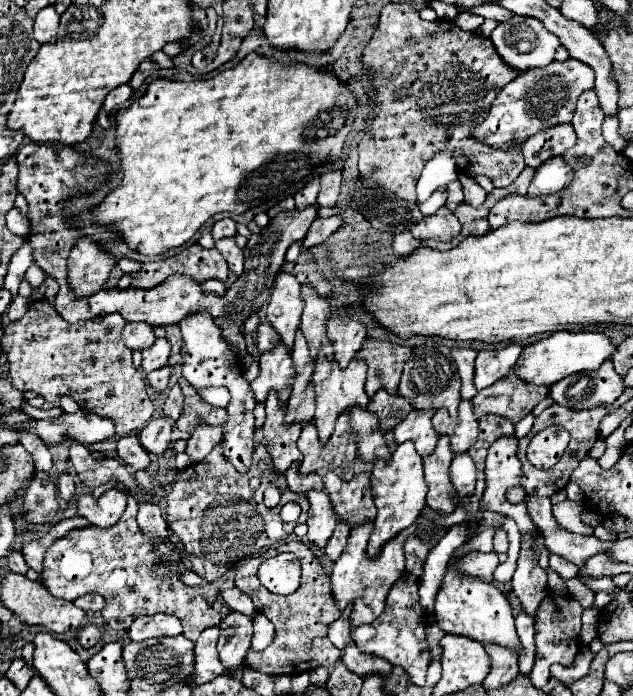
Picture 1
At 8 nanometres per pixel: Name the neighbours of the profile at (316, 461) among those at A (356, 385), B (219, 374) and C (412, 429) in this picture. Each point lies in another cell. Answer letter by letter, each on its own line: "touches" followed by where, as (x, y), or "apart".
A: touches (333, 429)
B: apart
C: apart

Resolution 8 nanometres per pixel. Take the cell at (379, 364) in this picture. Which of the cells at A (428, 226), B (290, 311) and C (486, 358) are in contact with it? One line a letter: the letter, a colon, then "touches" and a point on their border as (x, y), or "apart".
A: apart
B: apart
C: apart

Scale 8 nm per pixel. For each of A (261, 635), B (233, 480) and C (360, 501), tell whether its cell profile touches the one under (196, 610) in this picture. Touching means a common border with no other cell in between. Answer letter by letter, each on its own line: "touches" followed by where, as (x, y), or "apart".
A: apart
B: touches (180, 549)
C: apart

